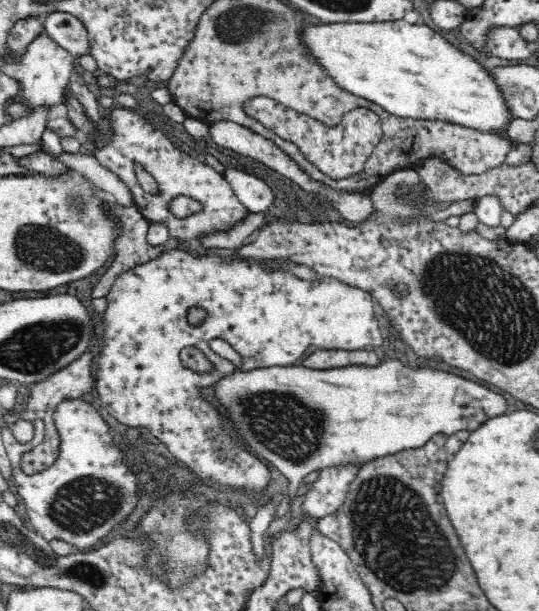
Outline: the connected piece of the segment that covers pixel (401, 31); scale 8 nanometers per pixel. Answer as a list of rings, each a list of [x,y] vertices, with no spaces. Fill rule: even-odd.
[[[404,19],[391,22],[347,22],[347,24],[321,24],[321,26],[311,26],[309,32],[307,32],[307,40],[311,44],[311,48],[315,50],[317,58],[325,64],[327,71],[333,76],[334,81],[337,81],[341,87],[345,90],[351,90],[354,94],[363,96],[366,100],[371,100],[375,105],[383,108],[391,115],[397,115],[400,117],[417,118],[426,121],[439,121],[443,123],[449,123],[453,125],[459,125],[485,134],[505,134],[511,126],[511,122],[515,120],[512,109],[509,107],[508,101],[503,94],[501,85],[495,81],[495,76],[492,72],[489,72],[477,58],[463,52],[461,48],[454,46],[452,39],[448,36],[443,36],[437,30],[429,27],[428,25],[409,24]]]

